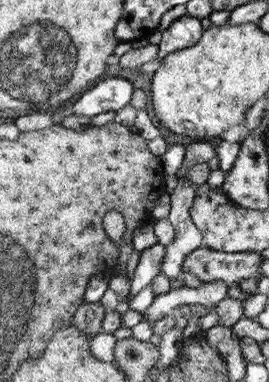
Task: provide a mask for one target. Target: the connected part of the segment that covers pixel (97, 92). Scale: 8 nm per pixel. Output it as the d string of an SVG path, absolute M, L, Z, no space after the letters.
M110 77L83 92L69 104L69 108L71 113L89 118L108 111L116 112L131 103L134 91L134 85L126 78Z

